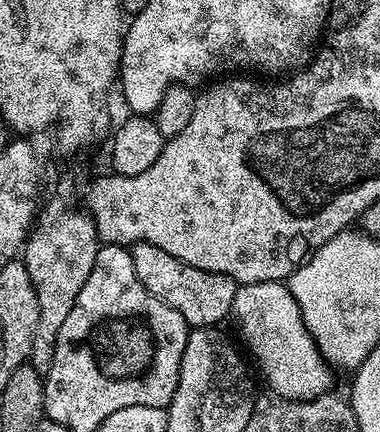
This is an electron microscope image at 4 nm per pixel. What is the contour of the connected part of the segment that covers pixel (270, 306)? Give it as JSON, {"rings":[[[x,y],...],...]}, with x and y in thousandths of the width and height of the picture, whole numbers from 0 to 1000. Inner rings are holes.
{"rings":[[[692,650],[658,655],[624,667],[616,701],[605,727],[608,741],[621,741],[632,759],[632,780],[642,787],[639,806],[663,815],[695,882],[708,891],[713,907],[729,919],[747,919],[755,928],[813,928],[829,919],[850,919],[866,907],[874,891],[876,847],[855,836],[842,806],[826,794],[816,766],[789,727],[784,701],[774,683],[758,671],[755,657],[742,650]]]}

